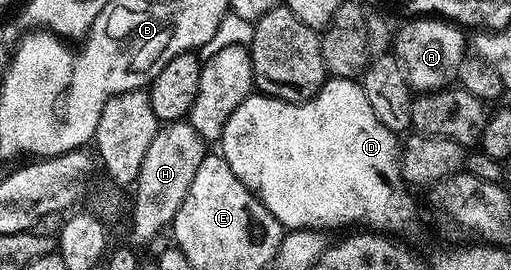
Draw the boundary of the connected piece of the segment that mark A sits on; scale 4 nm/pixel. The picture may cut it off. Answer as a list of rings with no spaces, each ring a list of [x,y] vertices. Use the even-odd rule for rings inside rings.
[[[420,16],[408,20],[399,27],[399,33],[394,41],[398,61],[406,75],[406,81],[413,91],[431,92],[443,90],[448,82],[457,77],[461,62],[466,57],[464,51],[465,31],[459,25],[450,21],[437,20],[432,16]]]

